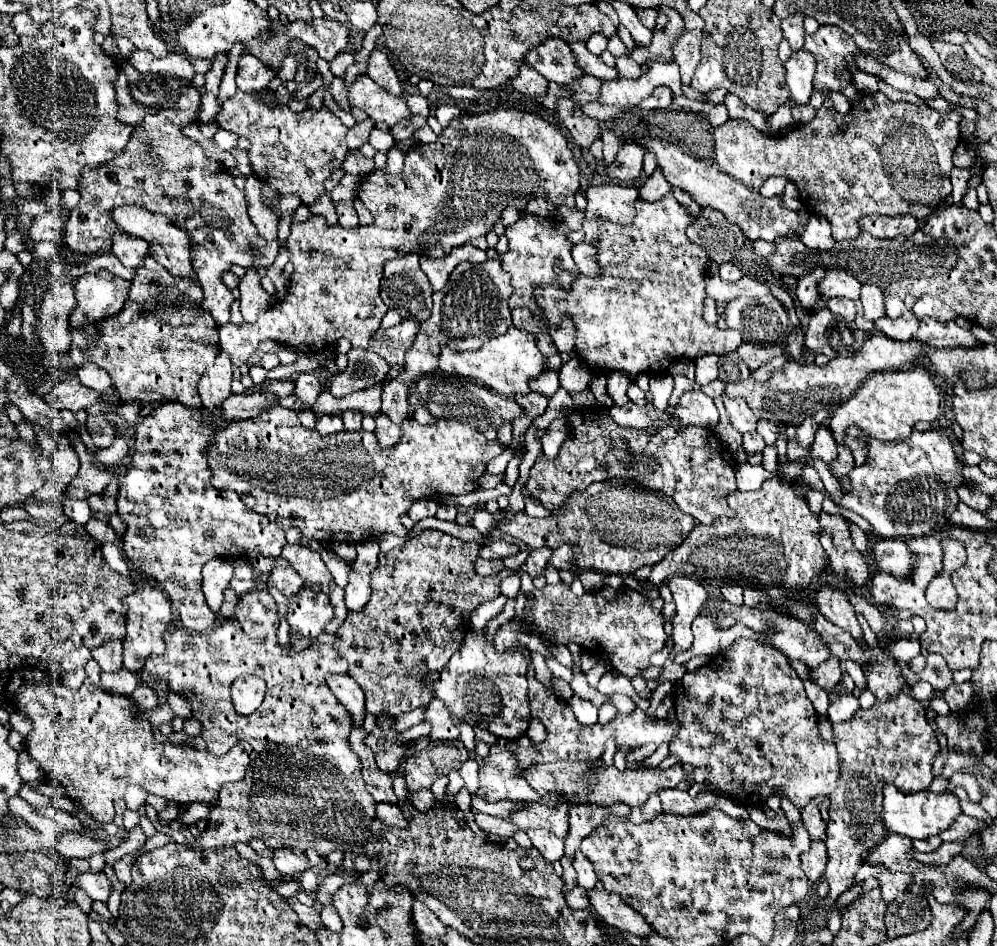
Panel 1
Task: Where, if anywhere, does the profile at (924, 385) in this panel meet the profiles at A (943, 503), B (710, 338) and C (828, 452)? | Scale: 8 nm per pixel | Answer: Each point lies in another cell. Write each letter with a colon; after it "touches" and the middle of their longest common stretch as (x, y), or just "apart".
A: touches (871, 436)
B: apart
C: touches (832, 433)

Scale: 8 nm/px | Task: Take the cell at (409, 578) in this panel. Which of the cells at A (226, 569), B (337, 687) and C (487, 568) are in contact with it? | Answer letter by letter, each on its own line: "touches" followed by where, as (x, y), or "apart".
A: apart
B: touches (359, 687)
C: touches (482, 575)

